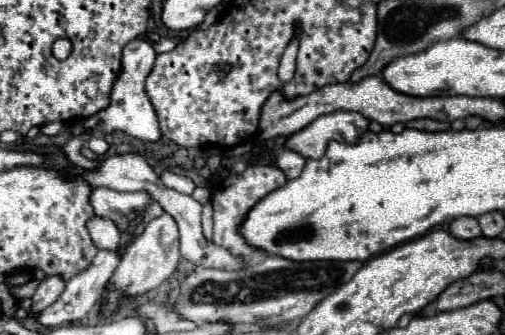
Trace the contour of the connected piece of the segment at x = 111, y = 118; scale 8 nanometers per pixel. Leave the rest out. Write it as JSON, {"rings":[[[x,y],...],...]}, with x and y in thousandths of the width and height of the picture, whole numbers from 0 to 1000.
{"rings":[[[263,119],[255,125],[248,143],[244,143],[244,173],[240,173],[240,215],[224,251],[224,269],[220,269],[220,287],[216,287],[216,316],[204,322],[200,334],[176,346],[176,352],[164,352],[156,364],[149,364],[149,376],[160,376],[168,388],[188,388],[192,370],[200,364],[204,352],[204,400],[220,400],[220,394],[248,394],[263,412],[275,412],[275,418],[295,418],[295,424],[307,424],[319,412],[319,394],[315,394],[315,364],[311,364],[311,340],[295,304],[295,287],[287,281],[287,239],[307,191],[307,149],[295,125],[287,119]]]}

